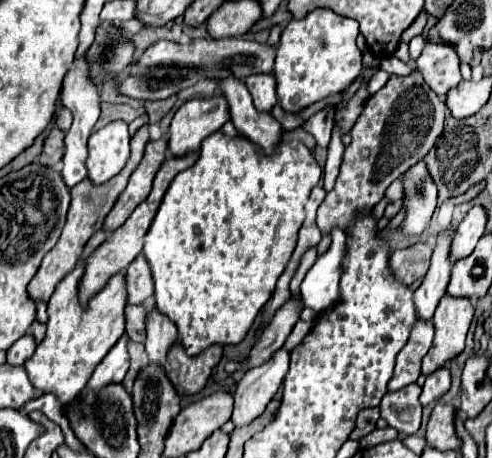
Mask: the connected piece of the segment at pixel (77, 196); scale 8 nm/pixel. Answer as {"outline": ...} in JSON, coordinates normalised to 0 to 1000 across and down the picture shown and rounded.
{"outline":[[[295,271],[291,279],[283,279],[283,284],[274,288],[274,297],[270,297],[270,306],[266,306],[266,341],[262,341],[254,367],[250,367],[238,384],[230,384],[226,393],[217,393],[217,397],[209,397],[209,402],[189,402],[181,389],[173,389],[169,397],[161,397],[157,406],[144,410],[144,450],[140,450],[140,467],[136,467],[136,485],[132,485],[132,493],[128,493],[124,520],[120,520],[120,528],[91,555],[91,563],[87,563],[75,598],[71,598],[67,611],[59,616],[59,646],[63,646],[67,655],[91,655],[91,659],[96,659],[96,655],[104,651],[112,624],[124,616],[124,607],[132,607],[132,603],[148,590],[148,581],[161,572],[161,559],[165,559],[165,546],[169,546],[173,528],[205,498],[205,485],[209,485],[213,467],[222,467],[222,459],[230,454],[238,428],[254,415],[266,376],[278,367],[278,358],[283,358],[287,345],[291,345],[291,328],[295,328],[295,314],[299,314],[299,310],[303,310],[303,275]]]}

